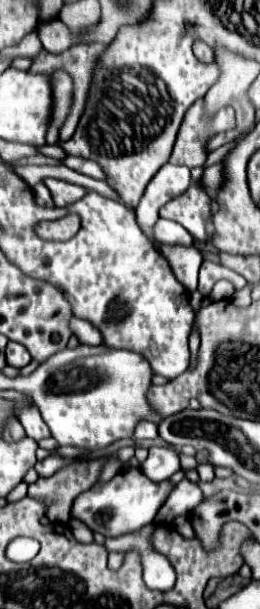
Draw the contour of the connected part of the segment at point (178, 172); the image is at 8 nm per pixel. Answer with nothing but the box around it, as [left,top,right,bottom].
[136,164,192,236]

